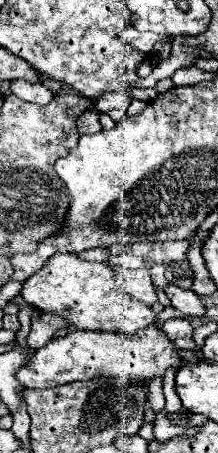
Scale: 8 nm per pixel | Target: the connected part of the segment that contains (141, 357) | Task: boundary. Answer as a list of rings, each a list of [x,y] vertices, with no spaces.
[[[158,326],[138,330],[134,336],[116,332],[70,332],[66,338],[54,338],[44,348],[36,350],[30,364],[16,372],[16,378],[26,388],[52,388],[74,380],[90,380],[98,376],[114,376],[122,382],[150,384],[152,378],[162,378],[168,368],[180,368],[182,358],[174,342]]]

